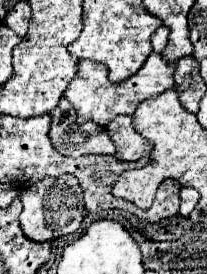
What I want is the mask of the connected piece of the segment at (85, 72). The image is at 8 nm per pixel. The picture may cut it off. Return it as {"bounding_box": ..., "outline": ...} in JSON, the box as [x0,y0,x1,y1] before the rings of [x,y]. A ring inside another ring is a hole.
{"bounding_box":[65,52,177,126],"outline":[[[153,52],[135,76],[131,76],[129,80],[125,80],[121,84],[113,84],[113,82],[109,82],[107,68],[103,64],[81,60],[77,76],[71,80],[71,84],[65,90],[65,98],[71,102],[71,106],[77,110],[77,114],[83,122],[95,120],[97,124],[107,126],[119,114],[129,114],[131,116],[141,100],[157,96],[157,94],[165,92],[167,88],[171,88],[175,70],[177,70],[177,62],[167,62],[163,58],[163,54]]]}

